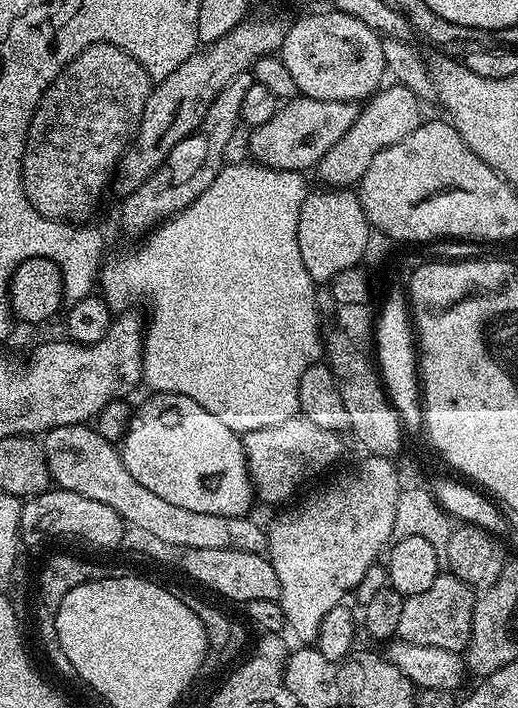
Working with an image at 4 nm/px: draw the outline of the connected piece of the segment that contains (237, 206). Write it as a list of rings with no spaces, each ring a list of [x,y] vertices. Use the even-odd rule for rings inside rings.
[[[255,162],[247,163],[225,163],[218,178],[214,178],[214,182],[210,182],[210,186],[206,186],[206,190],[202,190],[202,194],[198,194],[198,198],[194,198],[190,206],[186,206],[177,216],[170,217],[163,224],[156,225],[143,237],[144,245],[137,252],[124,252],[112,261],[109,259],[101,267],[98,277],[99,291],[113,313],[119,314],[131,309],[139,300],[145,300],[152,307],[152,317],[147,317],[144,334],[143,383],[148,383],[153,393],[173,392],[186,398],[194,398],[198,406],[206,406],[210,414],[215,414],[222,426],[230,426],[230,430],[238,434],[262,430],[266,426],[278,426],[280,422],[294,418],[300,410],[298,382],[302,382],[302,374],[306,374],[306,370],[322,356],[322,315],[315,306],[315,290],[318,285],[310,278],[310,274],[306,274],[306,265],[302,263],[302,253],[298,250],[298,214],[306,195],[305,177],[299,172],[267,168],[264,164]]]

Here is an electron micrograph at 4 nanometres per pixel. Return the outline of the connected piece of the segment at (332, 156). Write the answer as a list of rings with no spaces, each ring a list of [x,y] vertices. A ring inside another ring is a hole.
[[[395,82],[381,87],[363,105],[359,118],[326,150],[326,154],[316,163],[314,175],[324,186],[329,188],[352,188],[359,185],[362,174],[366,174],[366,166],[374,162],[374,154],[394,146],[394,142],[402,142],[406,134],[414,134],[414,130],[422,122],[420,108],[422,101],[414,95],[406,86]]]

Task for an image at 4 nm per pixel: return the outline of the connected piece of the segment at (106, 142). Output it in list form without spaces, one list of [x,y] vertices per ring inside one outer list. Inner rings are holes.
[[[95,44],[78,54],[58,74],[58,78],[42,94],[40,105],[28,126],[28,141],[24,147],[22,182],[24,197],[51,220],[88,222],[96,212],[104,191],[109,191],[118,171],[120,158],[140,125],[146,98],[151,94],[148,71],[129,52],[113,44]]]

